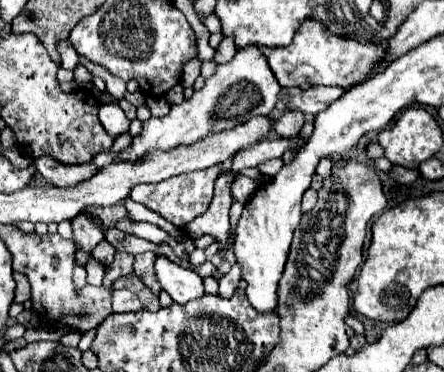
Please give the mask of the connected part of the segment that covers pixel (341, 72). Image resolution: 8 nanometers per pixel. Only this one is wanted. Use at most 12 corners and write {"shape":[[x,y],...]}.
{"shape":[[305,20],[259,50],[281,86],[353,86],[383,58]]}

